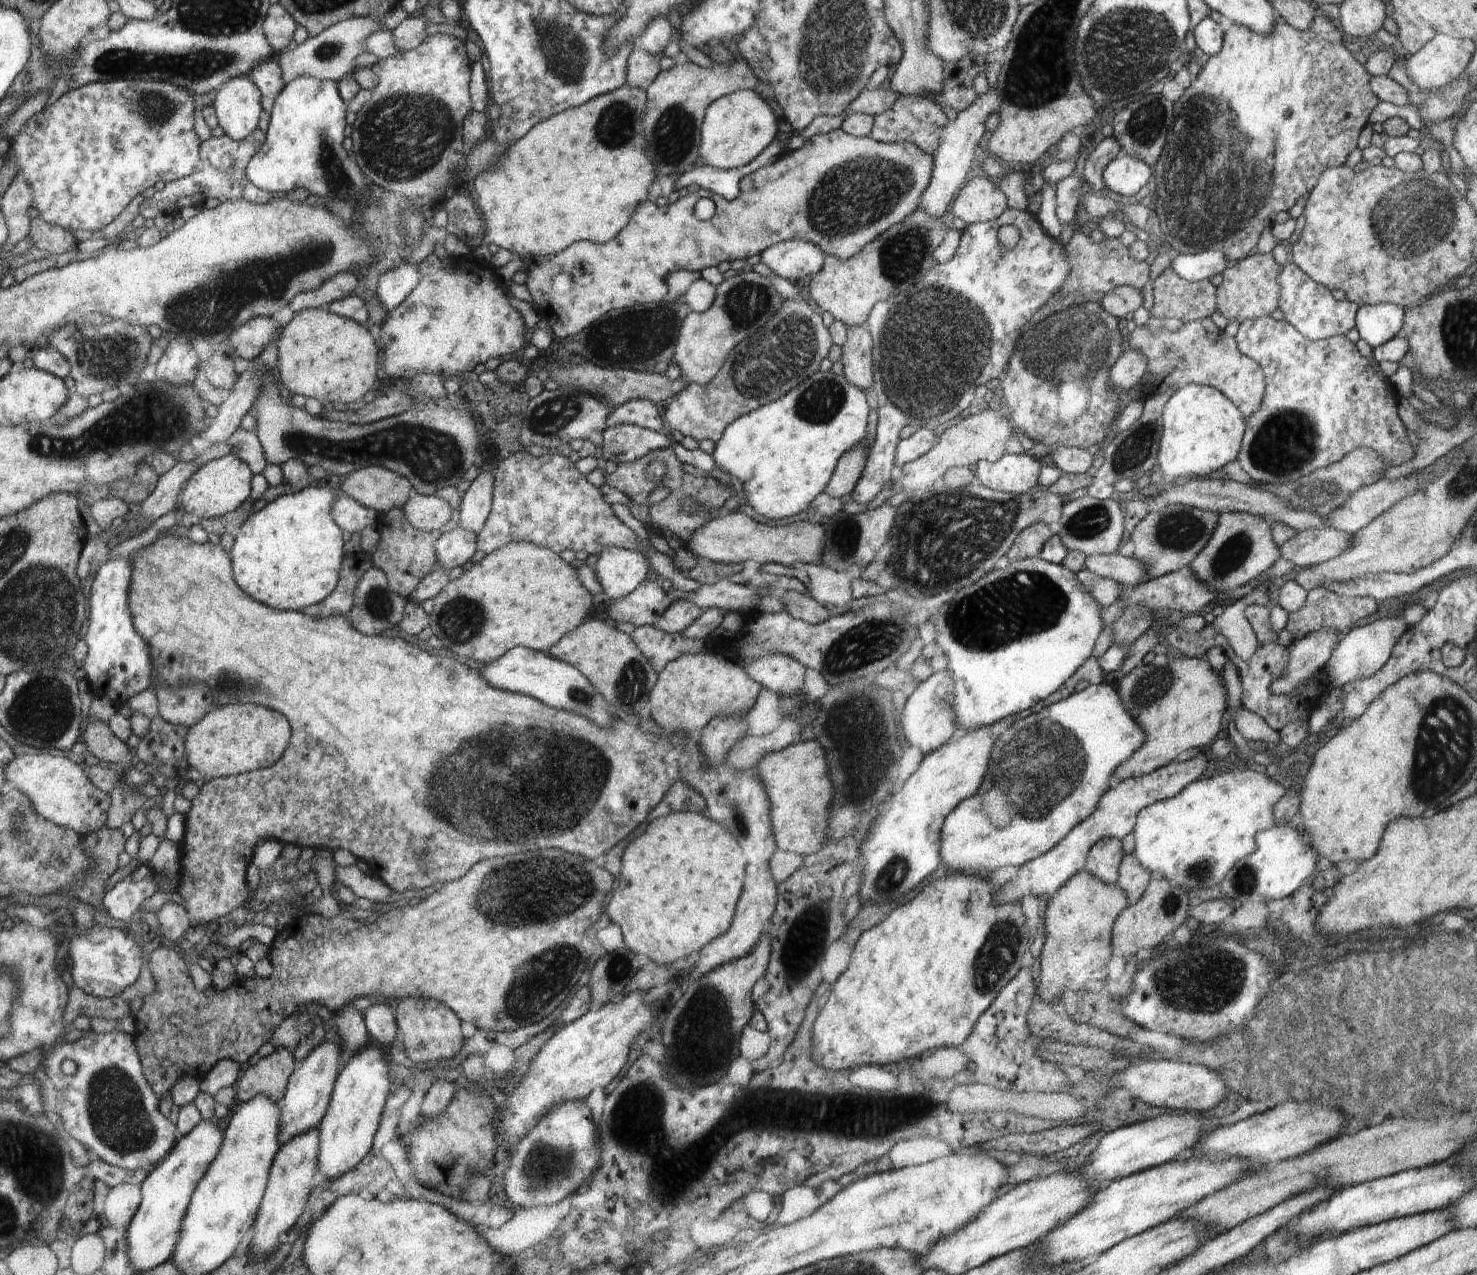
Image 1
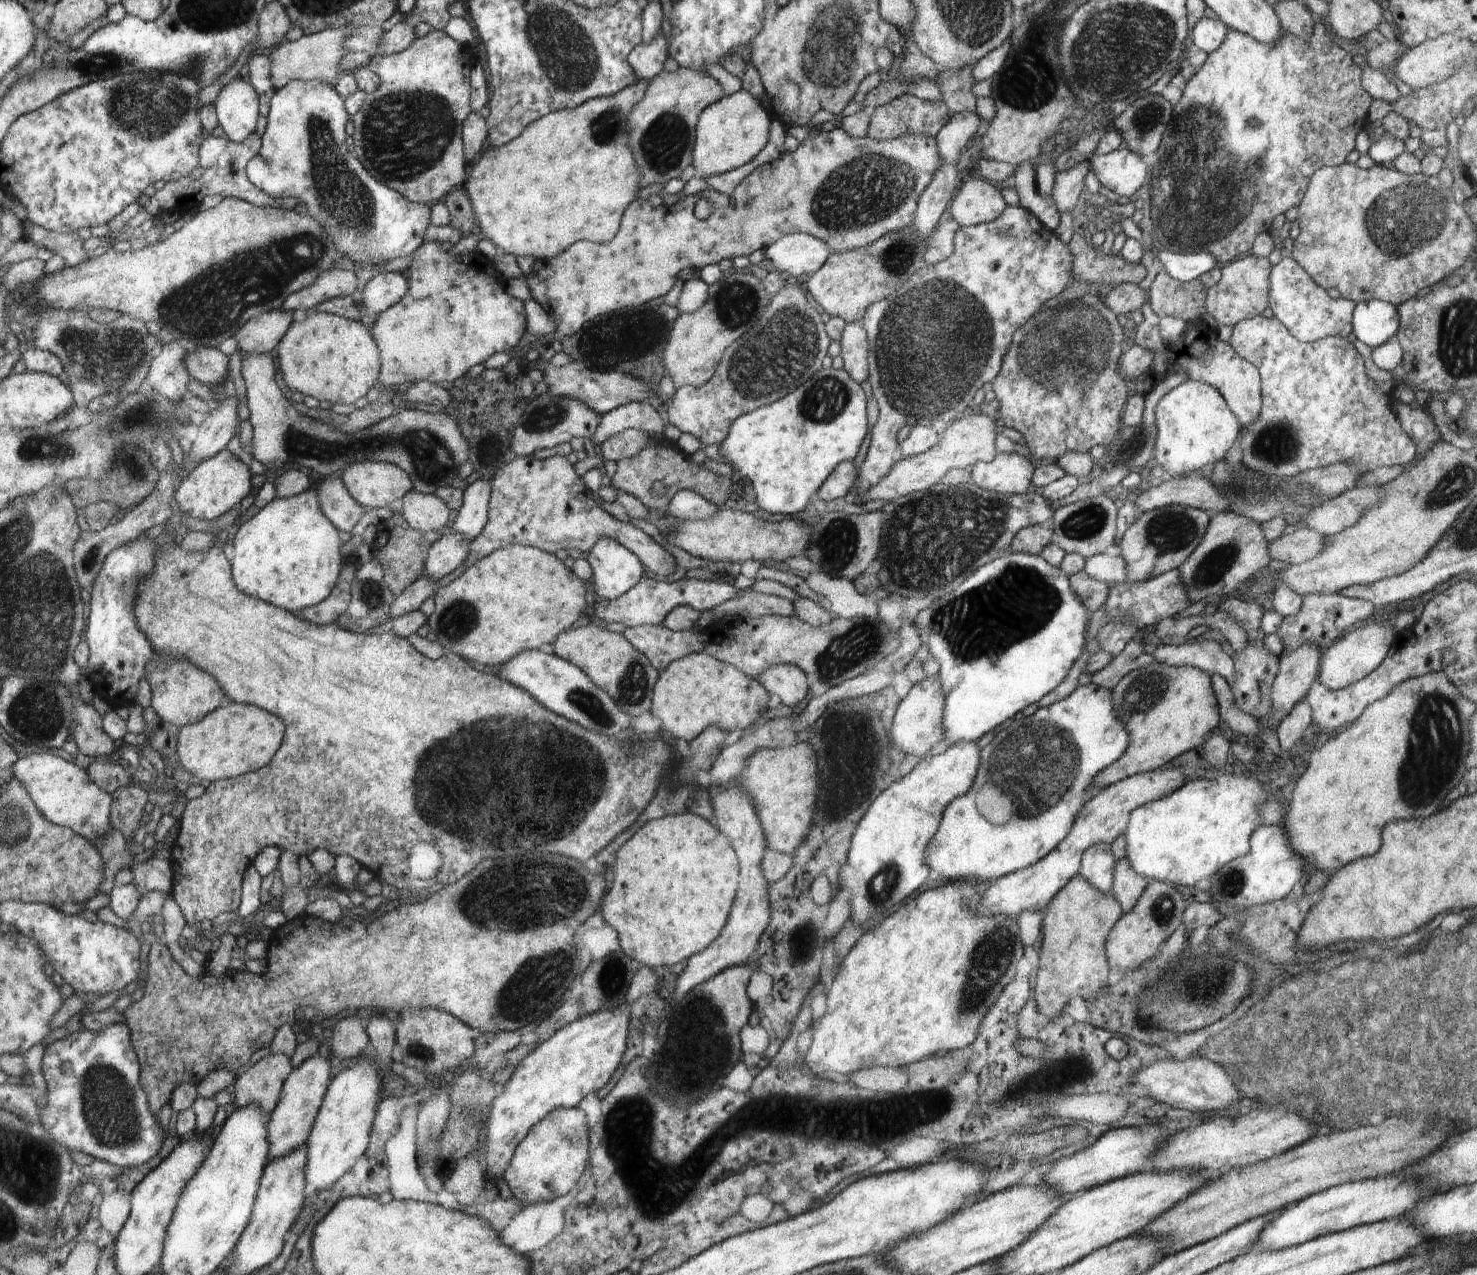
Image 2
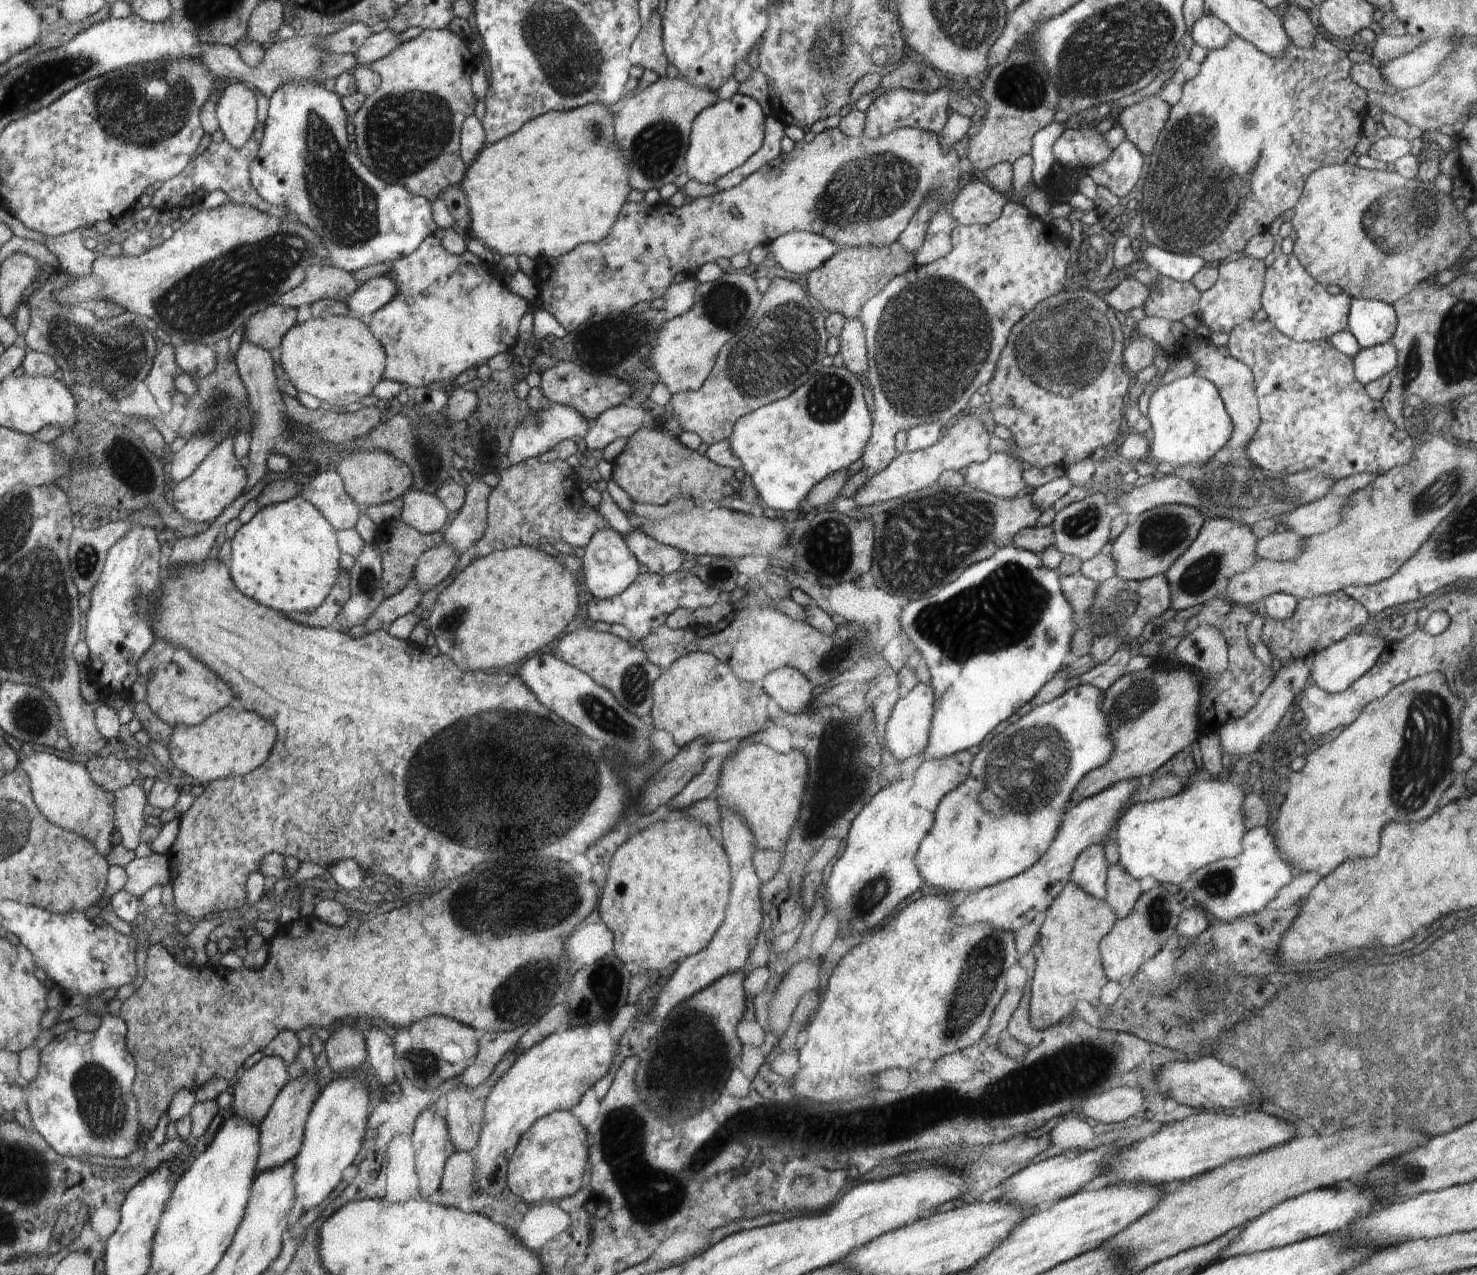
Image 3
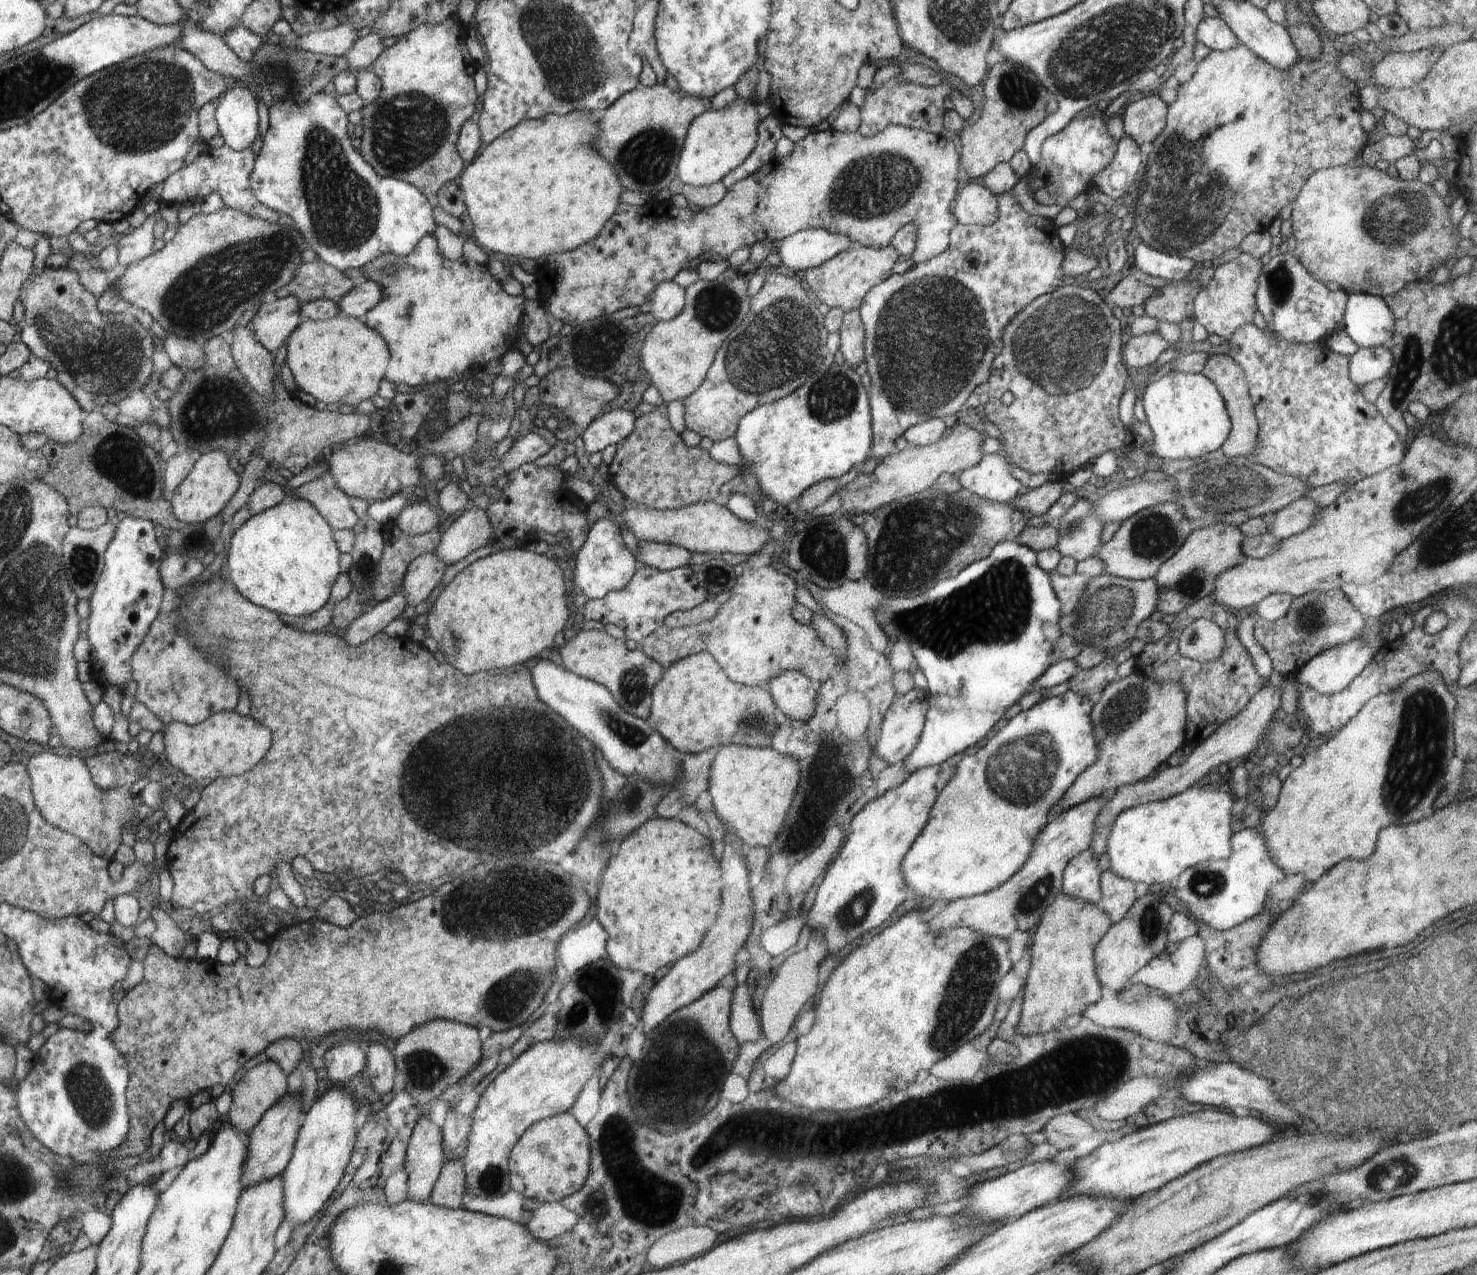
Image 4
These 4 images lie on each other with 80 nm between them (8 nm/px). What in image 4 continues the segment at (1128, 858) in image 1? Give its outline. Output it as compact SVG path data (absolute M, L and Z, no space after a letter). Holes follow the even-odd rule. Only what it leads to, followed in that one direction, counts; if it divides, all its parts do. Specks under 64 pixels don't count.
M1110 870L1101 872L1101 899L1096 904L1113 923L1120 922L1136 902L1135 882Z

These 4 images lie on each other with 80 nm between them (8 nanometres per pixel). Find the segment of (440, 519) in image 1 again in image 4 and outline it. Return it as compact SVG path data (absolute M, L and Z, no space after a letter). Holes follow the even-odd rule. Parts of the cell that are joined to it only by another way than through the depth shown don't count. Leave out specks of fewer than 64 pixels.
M413 499L400 512L397 519L398 528L408 536L418 536L438 528L440 516L426 499Z

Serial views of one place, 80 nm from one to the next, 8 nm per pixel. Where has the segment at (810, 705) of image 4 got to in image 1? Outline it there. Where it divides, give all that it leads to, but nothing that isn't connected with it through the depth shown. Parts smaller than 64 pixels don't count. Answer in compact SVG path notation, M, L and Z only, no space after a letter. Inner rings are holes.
M766 653L743 664L750 678L756 679L762 687L777 692L780 696L794 696L800 692L804 682L804 665L787 654Z

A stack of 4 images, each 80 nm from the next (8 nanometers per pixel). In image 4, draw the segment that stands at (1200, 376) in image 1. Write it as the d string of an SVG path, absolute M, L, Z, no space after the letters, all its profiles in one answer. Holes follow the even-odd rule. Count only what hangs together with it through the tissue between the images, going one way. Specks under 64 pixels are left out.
M1208 355L1208 360L1201 373L1218 388L1220 395L1224 398L1226 409L1231 421L1231 430L1228 439L1222 444L1222 452L1226 457L1248 457L1252 458L1254 448L1258 446L1257 435L1259 432L1257 420L1254 416L1254 406L1250 402L1248 384L1246 384L1244 372L1240 366L1229 355Z

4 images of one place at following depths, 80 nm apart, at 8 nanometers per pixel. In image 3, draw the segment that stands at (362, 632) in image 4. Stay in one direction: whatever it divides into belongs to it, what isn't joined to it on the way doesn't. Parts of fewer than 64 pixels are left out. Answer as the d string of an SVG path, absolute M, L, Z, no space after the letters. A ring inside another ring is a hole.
M410 580L409 584L394 596L388 596L380 606L373 612L373 616L365 622L367 633L377 630L388 630L388 626L405 614L412 613L420 604L423 596L419 584Z

